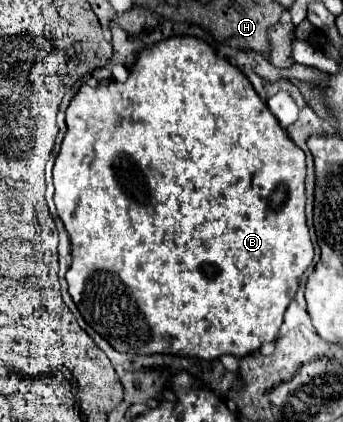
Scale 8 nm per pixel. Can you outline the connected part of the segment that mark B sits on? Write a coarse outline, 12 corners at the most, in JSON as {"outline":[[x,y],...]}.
{"outline":[[197,36],[83,84],[69,294],[119,352],[273,342],[305,152]]}

